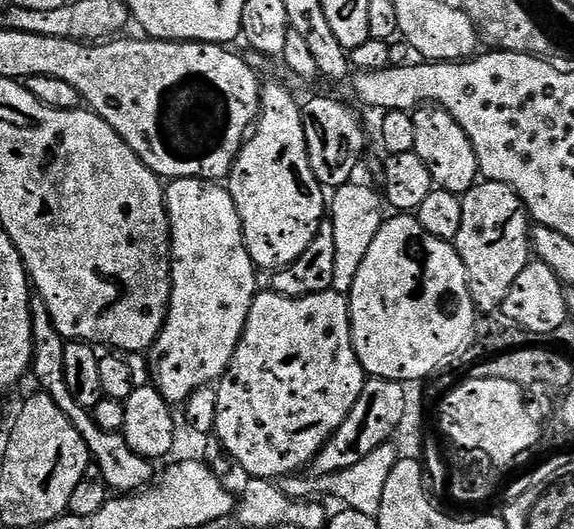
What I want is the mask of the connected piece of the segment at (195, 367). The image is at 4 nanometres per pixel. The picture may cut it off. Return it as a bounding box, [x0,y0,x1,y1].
[148,178,260,404]

